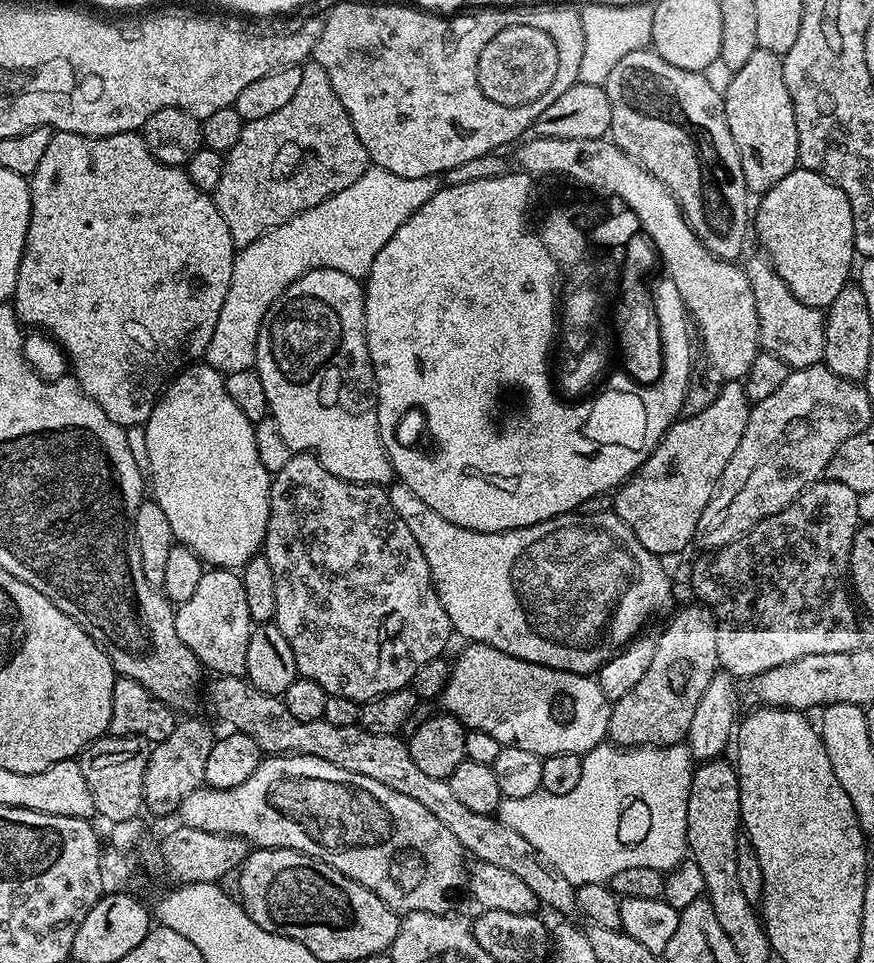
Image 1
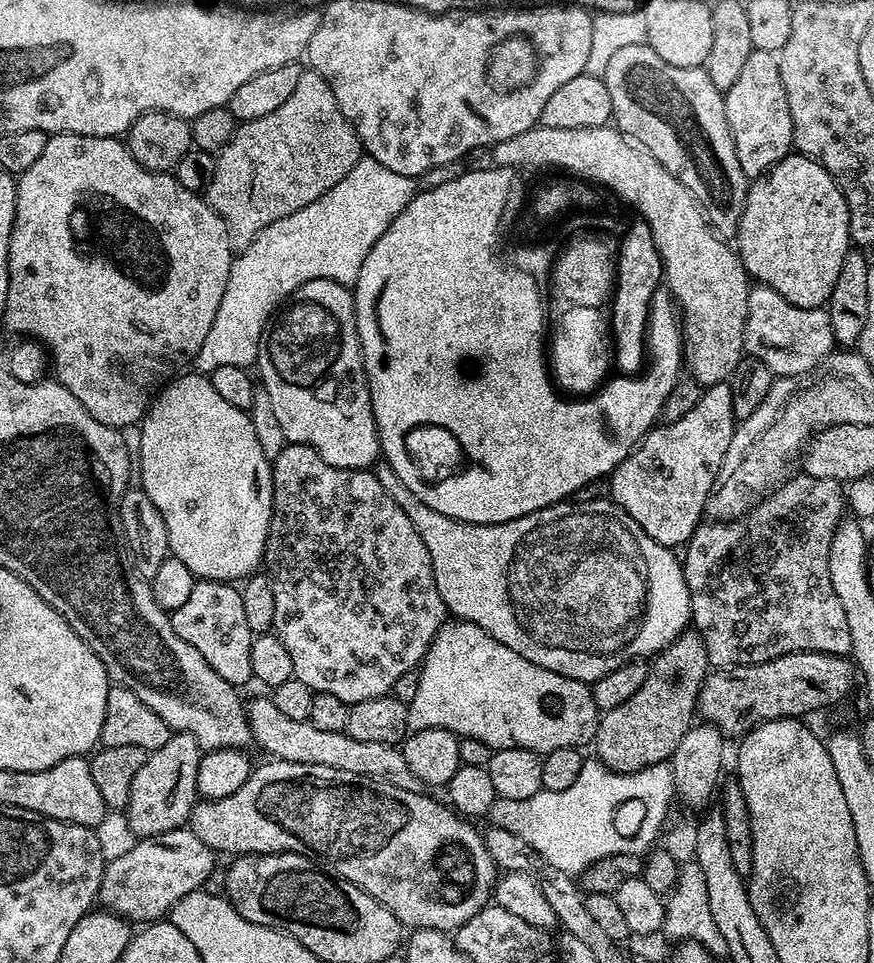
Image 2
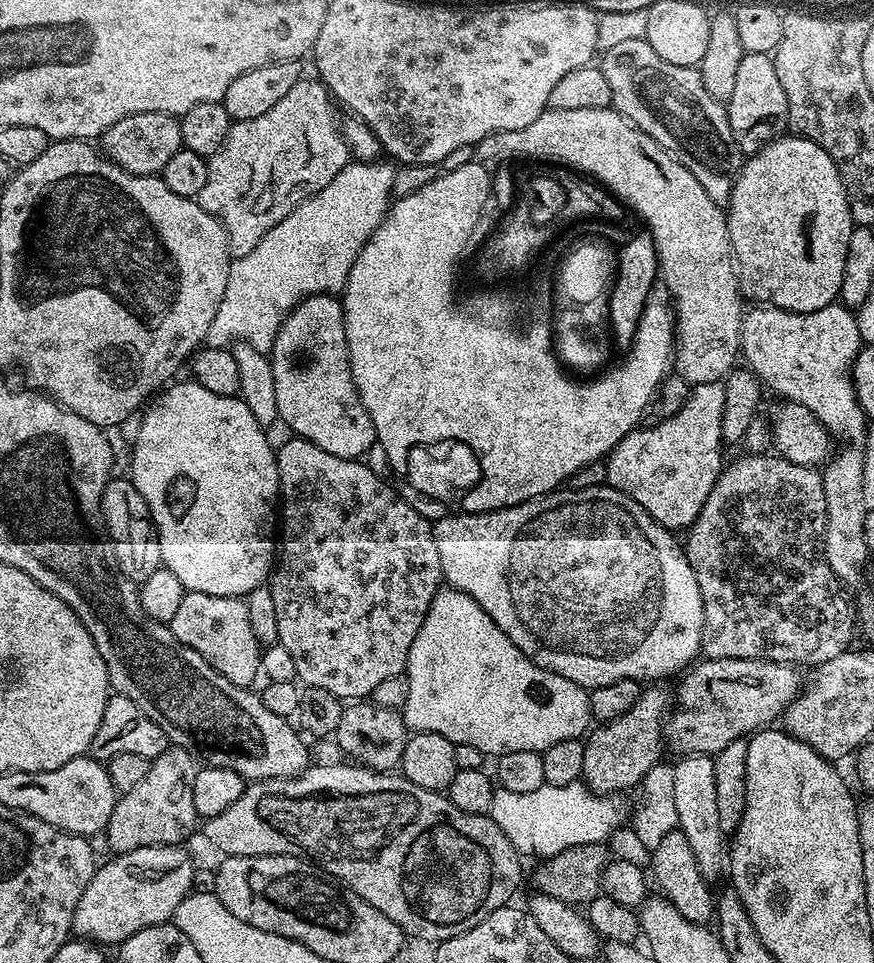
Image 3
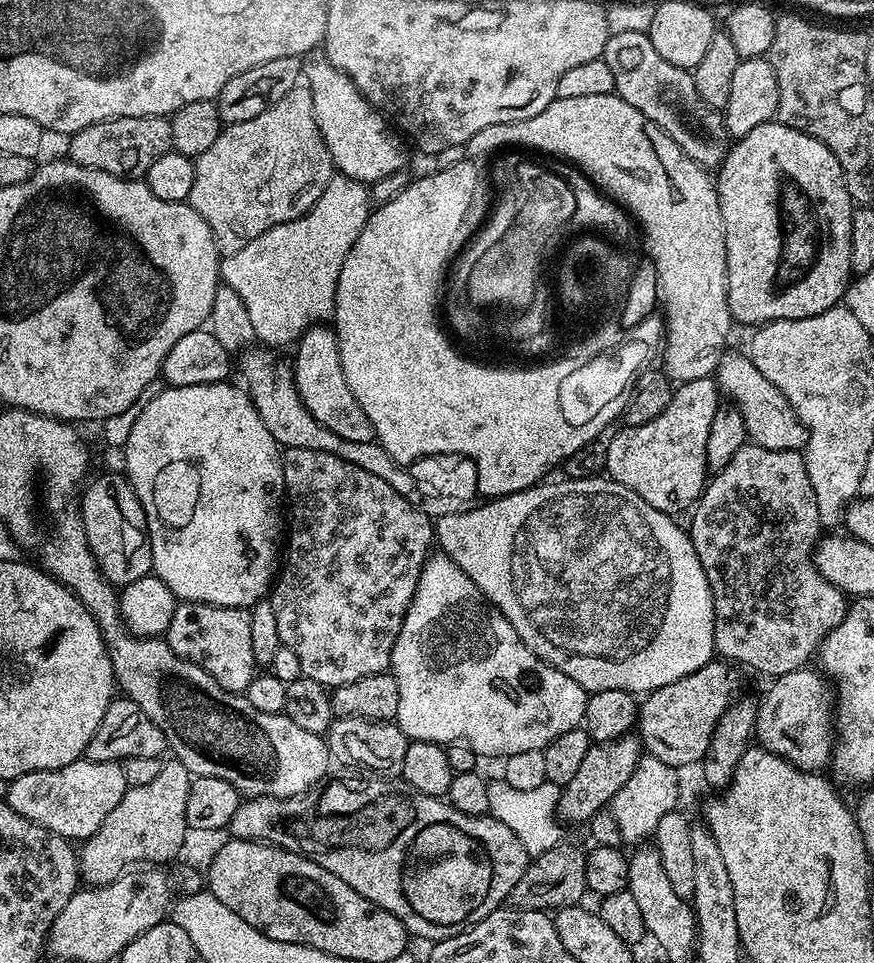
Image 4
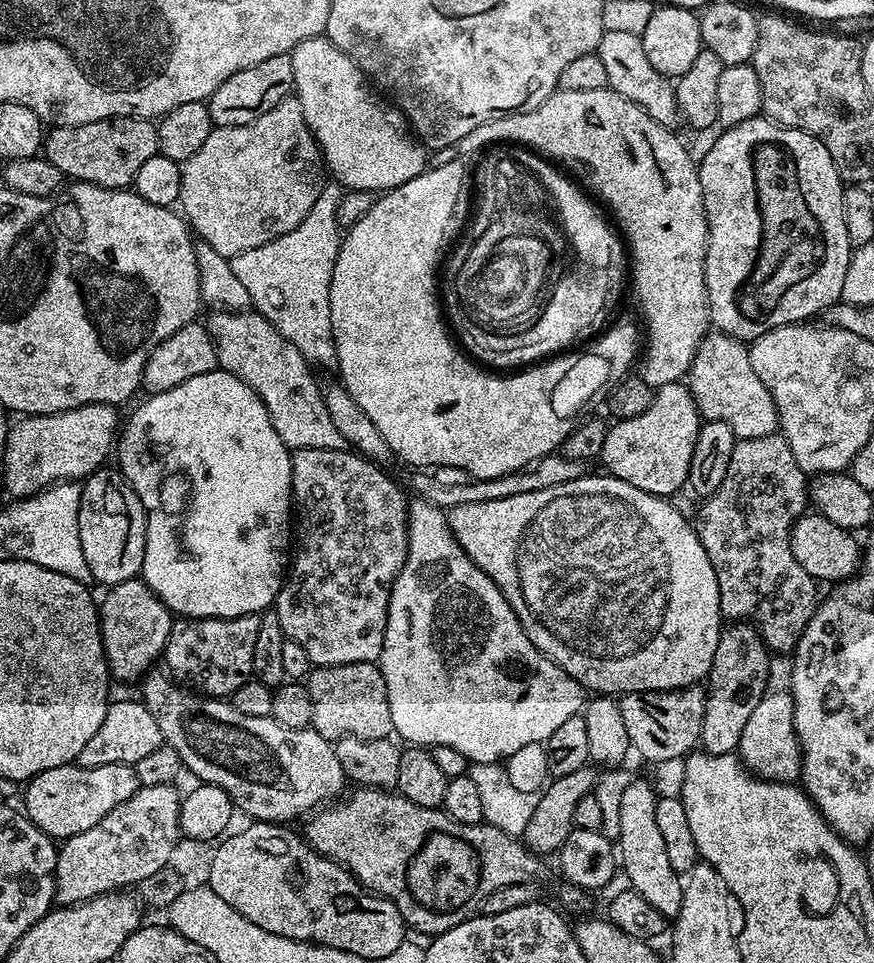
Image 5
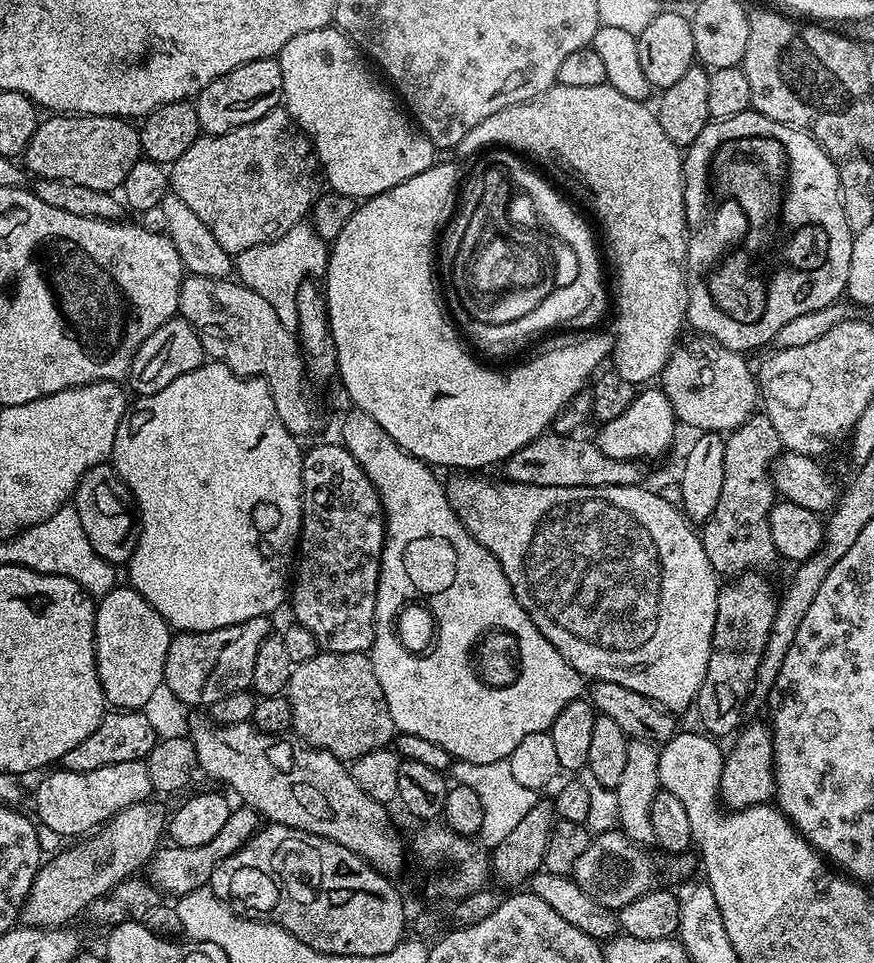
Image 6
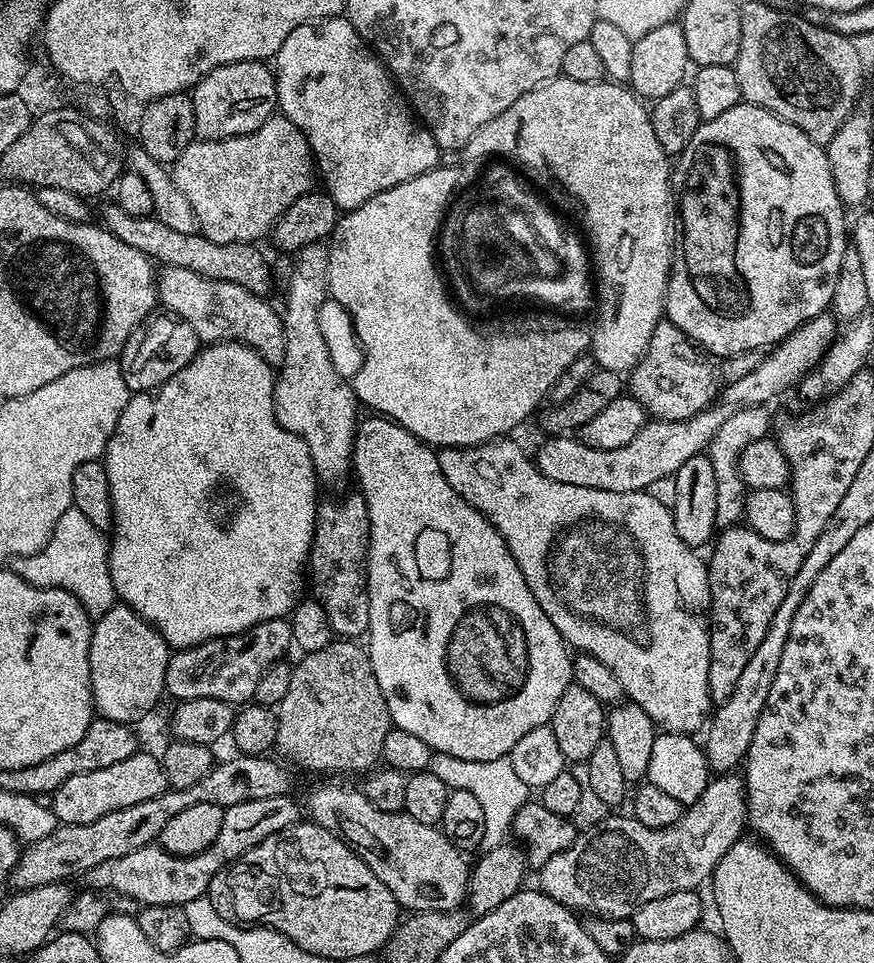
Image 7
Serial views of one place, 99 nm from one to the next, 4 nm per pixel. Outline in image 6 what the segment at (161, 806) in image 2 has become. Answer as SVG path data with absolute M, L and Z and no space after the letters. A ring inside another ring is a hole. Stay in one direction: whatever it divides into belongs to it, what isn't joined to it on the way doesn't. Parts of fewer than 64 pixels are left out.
M153 802L124 808L107 824L69 846L49 855L34 878L34 886L20 909L20 920L33 928L63 928L76 915L87 913L95 899L102 898L128 877L135 877L151 860L166 836L166 812Z

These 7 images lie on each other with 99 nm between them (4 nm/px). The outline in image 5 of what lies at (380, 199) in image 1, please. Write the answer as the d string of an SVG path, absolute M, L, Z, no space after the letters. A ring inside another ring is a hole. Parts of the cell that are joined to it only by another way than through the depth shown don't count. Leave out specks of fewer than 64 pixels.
M325 183L318 202L310 206L310 214L290 234L282 234L282 238L274 238L266 246L231 257L234 274L246 286L252 308L292 342L310 365L321 364L330 369L336 363L336 343L330 322L330 278L334 278L334 262L342 239L342 227L336 217L341 197L341 185Z

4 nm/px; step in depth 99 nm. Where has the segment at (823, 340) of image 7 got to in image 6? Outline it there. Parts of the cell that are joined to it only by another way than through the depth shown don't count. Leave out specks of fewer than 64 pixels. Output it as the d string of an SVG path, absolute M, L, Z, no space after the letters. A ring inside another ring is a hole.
M547 432L516 451L505 461L505 479L516 484L536 486L622 486L637 485L641 480L641 465L637 461L609 458L593 441L580 436L560 436Z

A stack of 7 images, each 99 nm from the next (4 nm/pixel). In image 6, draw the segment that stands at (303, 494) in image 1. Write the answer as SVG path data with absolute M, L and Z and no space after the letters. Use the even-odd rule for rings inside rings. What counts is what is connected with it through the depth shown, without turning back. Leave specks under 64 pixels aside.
M335 443L320 444L304 452L304 517L300 520L298 563L290 584L290 608L292 604L295 623L310 630L323 651L367 653L376 637L376 591L384 549L384 507L378 490L370 482L366 470L358 466L354 454L350 454L343 443Z

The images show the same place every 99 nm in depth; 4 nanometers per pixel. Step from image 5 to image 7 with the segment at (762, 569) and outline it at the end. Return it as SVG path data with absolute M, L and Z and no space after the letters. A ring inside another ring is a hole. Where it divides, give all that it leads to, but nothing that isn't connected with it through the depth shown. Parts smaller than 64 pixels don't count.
M762 404L746 406L739 410L738 414L727 419L718 432L714 434L713 440L709 442L706 455L714 466L714 478L718 481L718 506L716 507L716 526L723 530L739 525L744 520L744 497L746 485L740 479L740 455L746 446L752 442L765 439L773 431L774 419L768 413L769 409Z

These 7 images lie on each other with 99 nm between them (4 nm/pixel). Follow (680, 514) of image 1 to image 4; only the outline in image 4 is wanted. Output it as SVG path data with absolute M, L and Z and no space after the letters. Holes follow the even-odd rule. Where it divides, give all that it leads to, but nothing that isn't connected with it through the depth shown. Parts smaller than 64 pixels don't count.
M712 376L683 381L673 391L670 406L658 418L646 422L646 426L621 427L621 432L607 441L607 475L626 490L634 490L654 510L675 514L693 507L710 476L706 438L721 403L722 393Z

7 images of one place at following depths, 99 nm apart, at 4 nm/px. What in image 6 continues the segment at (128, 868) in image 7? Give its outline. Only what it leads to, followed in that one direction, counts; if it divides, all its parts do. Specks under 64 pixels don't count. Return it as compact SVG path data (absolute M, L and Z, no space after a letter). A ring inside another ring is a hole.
M233 807L230 818L226 818L226 822L222 825L222 830L218 830L216 837L210 838L210 842L206 842L206 846L178 846L169 843L167 846L157 848L146 865L147 879L161 893L169 892L172 898L179 898L199 888L209 887L216 866L226 858L233 856L239 848L244 847L261 824L261 817L252 808Z

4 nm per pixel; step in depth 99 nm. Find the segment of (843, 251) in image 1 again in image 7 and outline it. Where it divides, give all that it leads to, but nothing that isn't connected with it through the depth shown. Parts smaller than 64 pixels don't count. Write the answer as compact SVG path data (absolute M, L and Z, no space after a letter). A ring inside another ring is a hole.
M741 102L730 106L726 114L718 114L718 118L703 121L694 138L690 138L686 150L680 153L674 164L674 192L678 197L678 220L682 225L682 235L678 240L678 255L672 273L668 276L664 310L666 319L674 322L674 326L678 326L678 330L682 330L682 334L686 334L693 344L716 358L742 354L746 350L768 350L786 339L807 320L813 320L829 311L839 267L842 266L842 254L850 246L850 232L846 224L844 228L846 208L838 198L838 190L834 190L827 151L815 144L805 132L798 130L798 126L757 104Z

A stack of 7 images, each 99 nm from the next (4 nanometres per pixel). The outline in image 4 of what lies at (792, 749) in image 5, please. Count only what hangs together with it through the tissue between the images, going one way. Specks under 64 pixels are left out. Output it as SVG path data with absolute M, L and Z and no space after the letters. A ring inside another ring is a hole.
M803 668L791 671L790 674L775 677L773 684L758 702L756 709L756 730L754 733L757 743L765 751L778 754L788 760L793 766L803 772L820 772L831 761L831 751L834 745L834 692L831 687L824 685L825 677L819 671Z

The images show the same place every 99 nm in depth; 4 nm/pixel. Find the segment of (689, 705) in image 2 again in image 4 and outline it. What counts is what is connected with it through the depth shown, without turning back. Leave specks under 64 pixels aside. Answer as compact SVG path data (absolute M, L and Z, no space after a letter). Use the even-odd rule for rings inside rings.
M629 734L611 740L608 744L593 743L592 747L586 750L586 759L582 767L574 774L569 784L560 788L560 807L558 816L565 825L580 824L592 819L594 814L605 811L612 803L612 799L622 786L630 780L630 774L638 766L642 755L642 745L639 735Z

